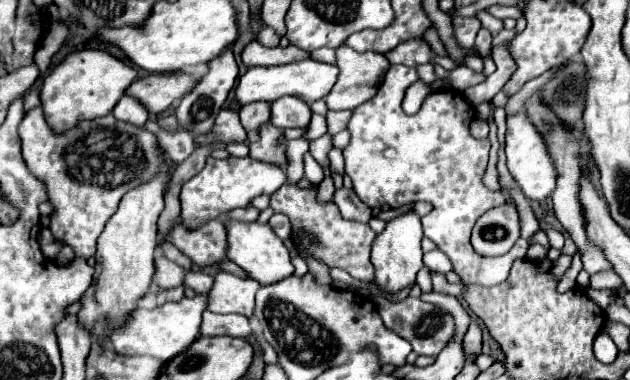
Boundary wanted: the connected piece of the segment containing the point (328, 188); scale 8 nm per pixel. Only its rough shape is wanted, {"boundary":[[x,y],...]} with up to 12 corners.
{"boundary":[[326,174],[318,186],[318,204],[334,200],[334,184]]}

